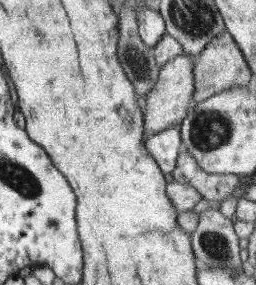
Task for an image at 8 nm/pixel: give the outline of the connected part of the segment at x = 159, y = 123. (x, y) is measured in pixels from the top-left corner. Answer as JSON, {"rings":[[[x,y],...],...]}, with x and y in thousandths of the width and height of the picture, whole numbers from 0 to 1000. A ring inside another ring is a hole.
{"rings":[[[723,186],[688,196],[688,207],[633,232],[633,249],[621,256],[621,288],[605,295],[602,316],[578,319],[559,337],[578,474],[594,477],[652,449],[680,446],[688,428],[730,414],[730,393],[762,337],[758,235],[758,196]]]}

